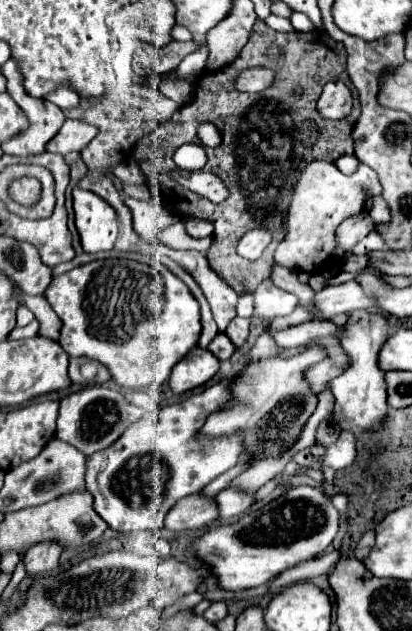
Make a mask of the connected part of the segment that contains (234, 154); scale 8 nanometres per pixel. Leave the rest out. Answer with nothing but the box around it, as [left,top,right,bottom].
[147,19,359,293]

